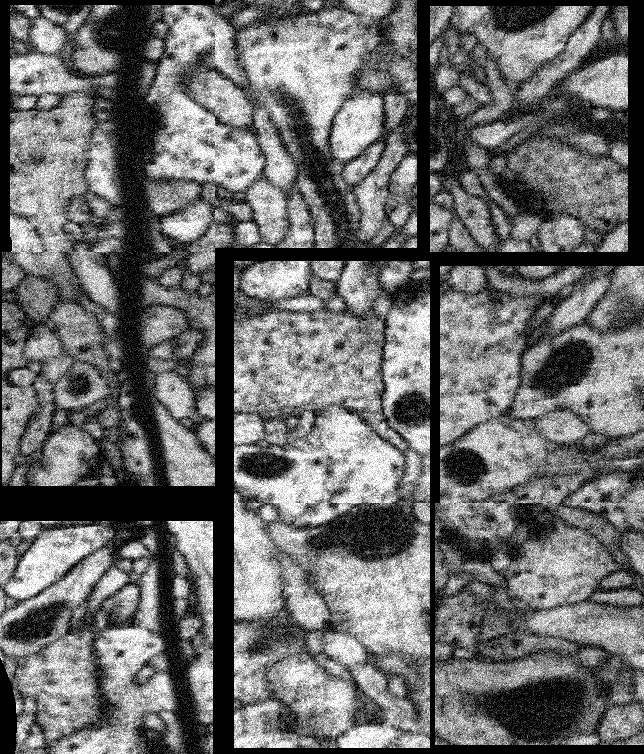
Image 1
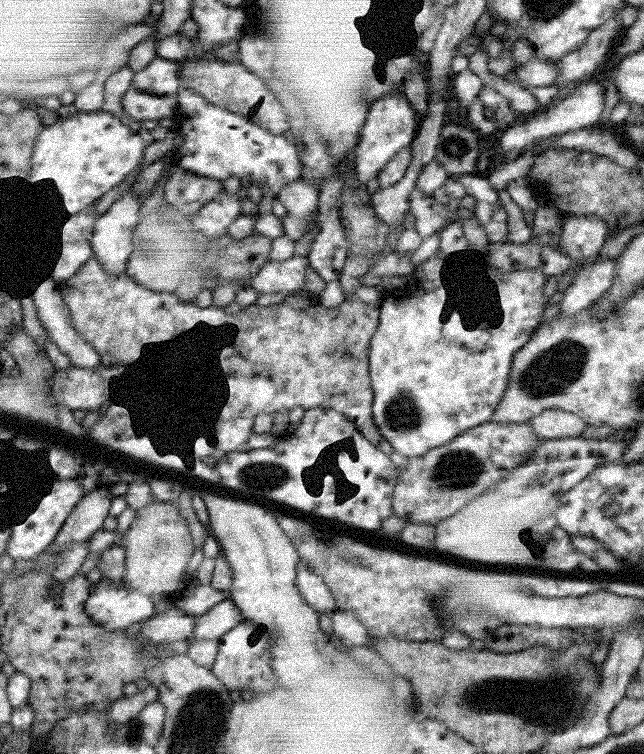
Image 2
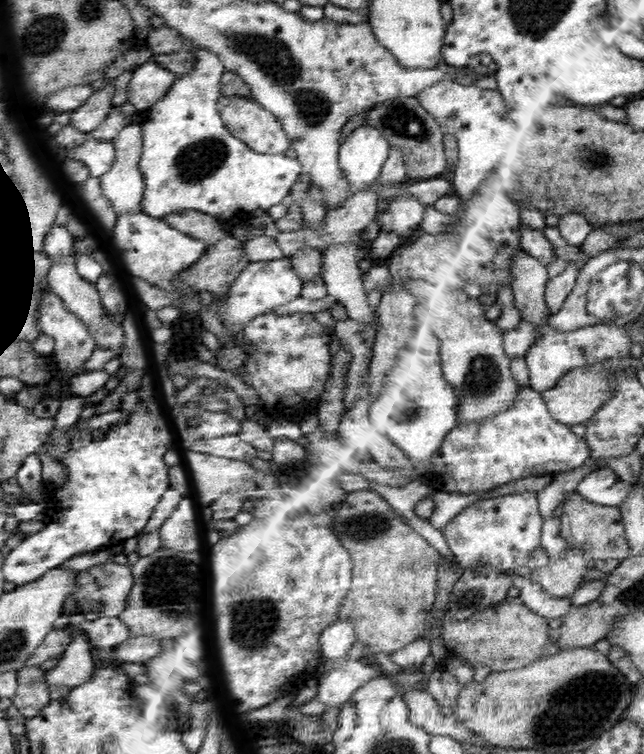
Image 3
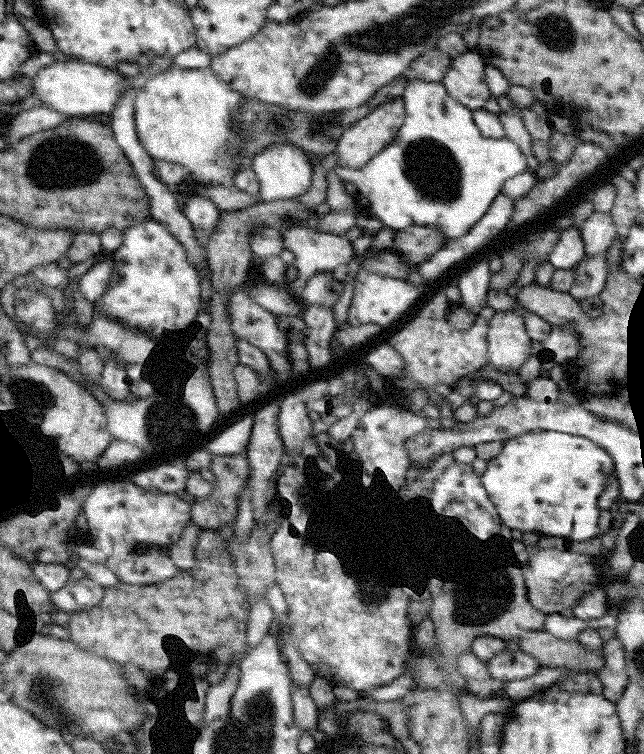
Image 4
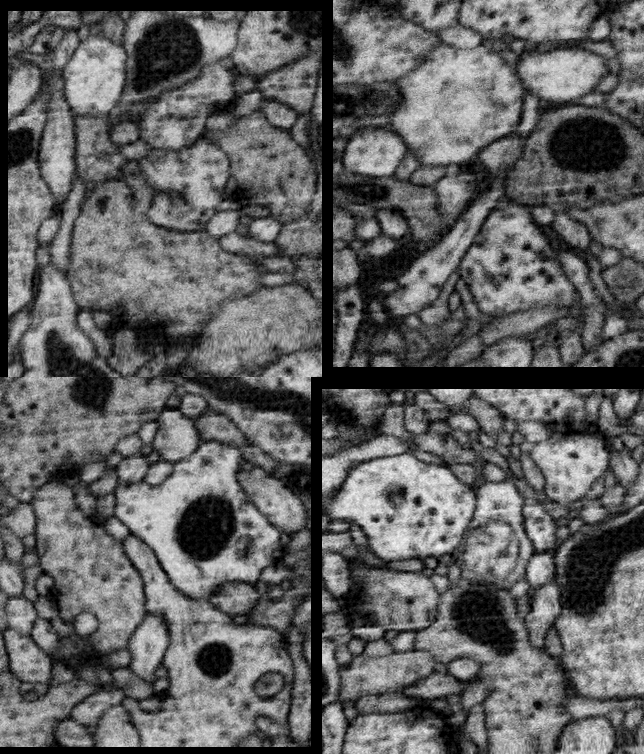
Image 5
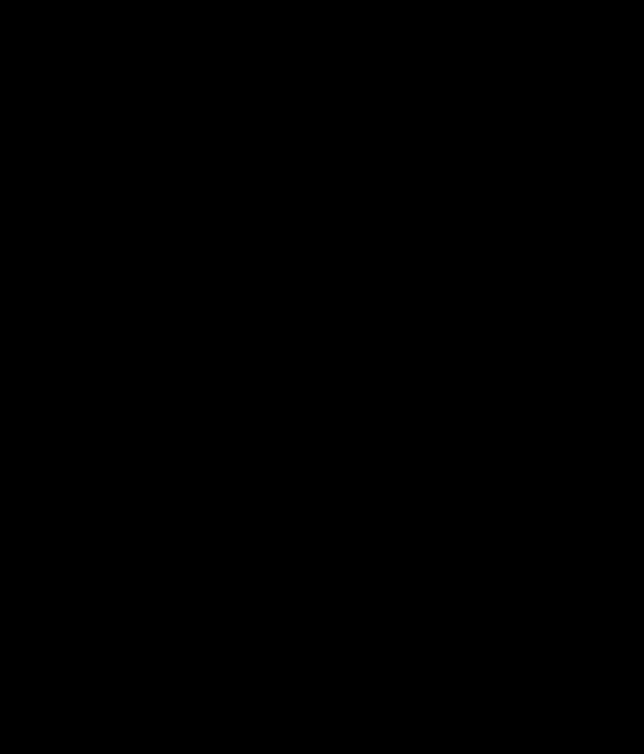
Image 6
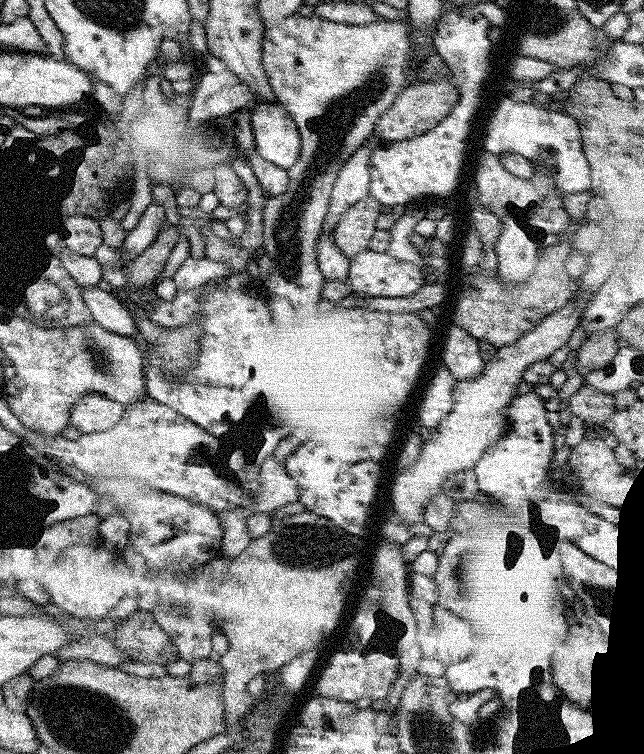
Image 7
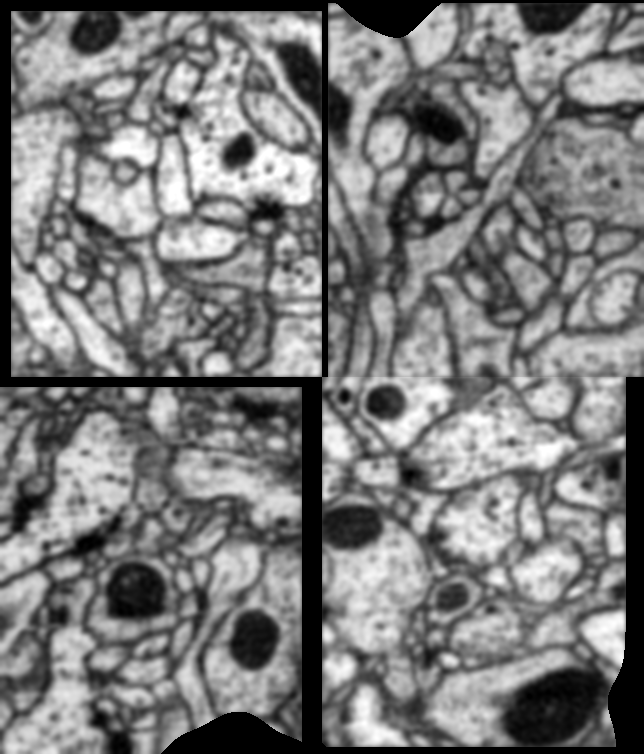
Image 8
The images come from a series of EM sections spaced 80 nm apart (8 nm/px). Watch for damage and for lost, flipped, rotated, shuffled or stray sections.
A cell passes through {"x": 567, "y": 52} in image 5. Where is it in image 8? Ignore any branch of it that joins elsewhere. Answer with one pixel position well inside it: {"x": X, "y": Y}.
{"x": 603, "y": 84}

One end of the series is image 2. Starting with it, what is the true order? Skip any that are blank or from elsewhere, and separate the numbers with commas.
2, 1, 7, 8, 3, 4, 5

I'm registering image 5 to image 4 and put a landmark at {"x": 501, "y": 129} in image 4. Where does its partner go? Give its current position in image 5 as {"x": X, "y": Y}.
{"x": 140, "y": 481}

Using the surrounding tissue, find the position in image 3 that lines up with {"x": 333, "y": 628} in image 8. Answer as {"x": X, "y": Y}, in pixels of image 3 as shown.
{"x": 343, "y": 633}

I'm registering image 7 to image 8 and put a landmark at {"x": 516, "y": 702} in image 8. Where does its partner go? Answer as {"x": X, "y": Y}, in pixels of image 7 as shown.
{"x": 115, "y": 713}

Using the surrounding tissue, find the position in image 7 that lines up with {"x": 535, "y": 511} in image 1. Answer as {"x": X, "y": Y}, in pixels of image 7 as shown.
{"x": 120, "y": 525}

